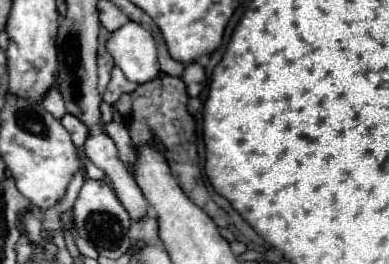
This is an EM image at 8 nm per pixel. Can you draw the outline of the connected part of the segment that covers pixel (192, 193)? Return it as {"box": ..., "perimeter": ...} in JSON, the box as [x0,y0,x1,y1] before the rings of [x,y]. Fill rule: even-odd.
{"box":[129,75,229,227],"perimeter":[[[163,75],[149,83],[139,85],[139,89],[131,93],[131,99],[133,99],[133,111],[129,119],[129,133],[131,133],[133,145],[139,147],[147,141],[155,141],[157,147],[167,155],[171,171],[179,179],[185,195],[193,203],[197,203],[201,209],[205,209],[205,213],[219,227],[227,227],[229,215],[209,197],[203,175],[199,173],[199,157],[197,157],[197,147],[195,147],[195,123],[193,123],[193,117],[187,113],[189,97],[185,93],[185,83],[181,79]]]}

